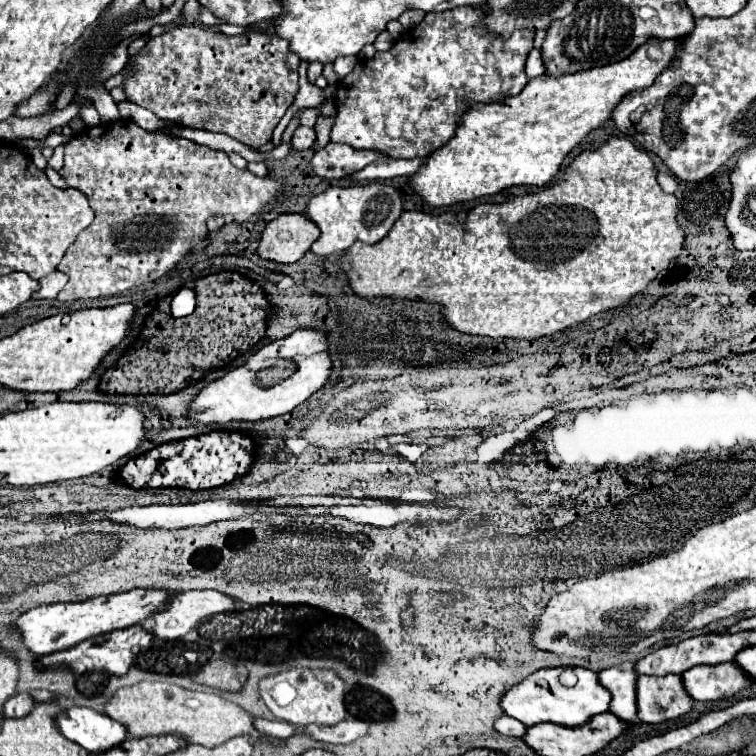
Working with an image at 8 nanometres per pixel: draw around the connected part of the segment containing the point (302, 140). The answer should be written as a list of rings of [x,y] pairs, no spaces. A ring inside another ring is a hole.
[[[301,125],[301,127],[295,129],[293,139],[291,139],[291,145],[293,145],[293,149],[303,151],[303,149],[309,149],[309,147],[315,143],[315,137],[317,137],[317,135],[315,135],[315,129],[313,129],[313,127]]]

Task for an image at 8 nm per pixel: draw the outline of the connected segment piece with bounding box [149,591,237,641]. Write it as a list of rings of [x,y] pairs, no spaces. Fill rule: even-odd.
[[[219,591],[175,593],[173,599],[169,599],[169,607],[165,607],[165,611],[149,617],[153,621],[149,633],[155,641],[179,639],[185,633],[193,631],[205,617],[209,619],[217,613],[233,609],[237,609],[237,601]]]

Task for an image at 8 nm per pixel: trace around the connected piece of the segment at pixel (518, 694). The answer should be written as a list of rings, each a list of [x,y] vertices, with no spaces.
[[[555,667],[555,669],[541,669],[521,683],[513,685],[505,695],[501,695],[501,709],[505,715],[529,725],[537,723],[557,723],[565,727],[577,727],[577,723],[587,723],[593,715],[607,713],[611,703],[611,693],[599,683],[597,673],[583,669],[583,667],[571,667],[571,671],[577,675],[575,687],[565,687],[559,683],[559,675],[569,667]]]

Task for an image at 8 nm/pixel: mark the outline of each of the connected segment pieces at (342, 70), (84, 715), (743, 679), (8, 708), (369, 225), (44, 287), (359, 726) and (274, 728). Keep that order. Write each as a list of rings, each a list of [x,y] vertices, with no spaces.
[[[347,55],[347,57],[337,59],[333,65],[335,65],[335,73],[339,75],[339,79],[343,79],[347,73],[351,73],[353,67],[357,65],[357,61],[359,61],[357,55]]]
[[[69,707],[55,717],[57,729],[89,753],[109,751],[127,737],[127,729],[89,707]]]
[[[729,661],[719,665],[693,667],[683,673],[685,691],[693,701],[715,701],[723,697],[731,697],[741,689],[753,685],[747,675],[741,675],[741,669]]]
[[[29,693],[13,695],[5,703],[5,717],[25,717],[33,711],[33,707],[35,707],[35,699]]]
[[[369,183],[369,185],[351,185],[351,187],[329,187],[327,191],[315,195],[307,203],[305,215],[319,227],[321,235],[311,245],[315,255],[341,255],[347,251],[355,241],[375,245],[381,241],[393,223],[403,213],[401,195],[397,189],[383,185],[383,183]]]
[[[53,271],[51,275],[39,279],[41,289],[33,295],[33,299],[55,299],[59,291],[65,287],[65,283],[67,283],[67,275],[61,271]]]
[[[345,719],[337,725],[321,727],[321,725],[307,725],[305,731],[317,741],[327,741],[327,743],[349,743],[359,737],[365,737],[369,733],[371,721],[365,719]]]
[[[257,719],[255,721],[255,727],[259,731],[263,731],[265,735],[279,737],[279,739],[287,739],[287,737],[293,737],[297,733],[303,733],[303,729],[299,729],[295,725],[289,725],[285,721],[265,721],[265,719]]]

